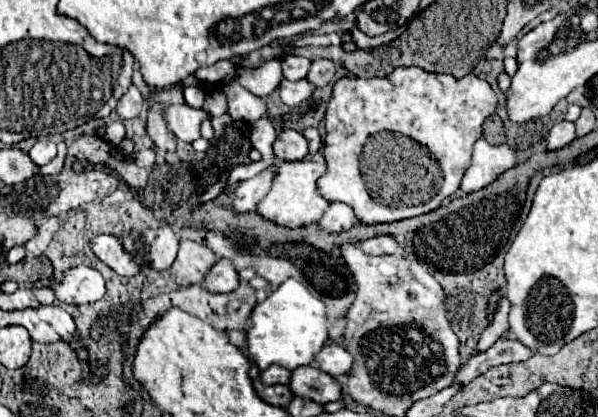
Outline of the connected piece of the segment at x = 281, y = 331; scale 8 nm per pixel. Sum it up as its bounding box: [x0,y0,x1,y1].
[247,279,327,371]

